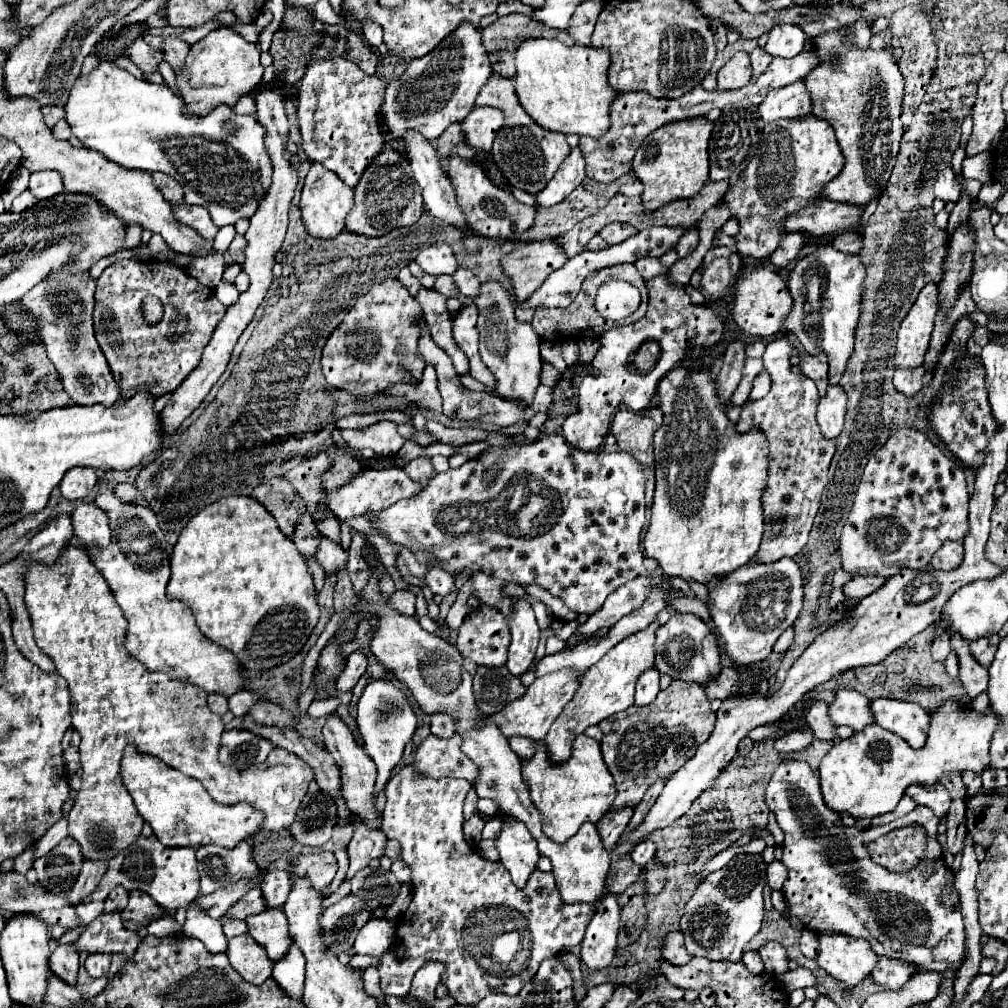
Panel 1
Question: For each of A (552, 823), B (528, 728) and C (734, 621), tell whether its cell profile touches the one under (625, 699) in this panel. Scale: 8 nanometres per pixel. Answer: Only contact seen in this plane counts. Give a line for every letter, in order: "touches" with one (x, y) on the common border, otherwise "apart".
A: touches (562, 762)
B: touches (565, 706)
C: apart

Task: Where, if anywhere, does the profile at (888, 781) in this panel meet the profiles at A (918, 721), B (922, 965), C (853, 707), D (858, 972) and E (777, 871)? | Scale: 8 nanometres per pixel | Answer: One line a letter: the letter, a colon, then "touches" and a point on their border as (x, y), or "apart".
A: touches (905, 739)
B: touches (820, 791)
C: touches (865, 727)
D: apart
E: apart

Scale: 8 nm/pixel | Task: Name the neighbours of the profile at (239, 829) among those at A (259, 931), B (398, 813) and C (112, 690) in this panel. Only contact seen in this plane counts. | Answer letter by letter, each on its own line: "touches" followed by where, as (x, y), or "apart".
A: apart
B: apart
C: touches (184, 775)

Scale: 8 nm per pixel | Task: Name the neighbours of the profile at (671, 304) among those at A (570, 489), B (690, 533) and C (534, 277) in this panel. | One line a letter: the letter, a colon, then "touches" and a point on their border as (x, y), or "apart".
A: touches (577, 447)
B: touches (664, 374)
C: apart

